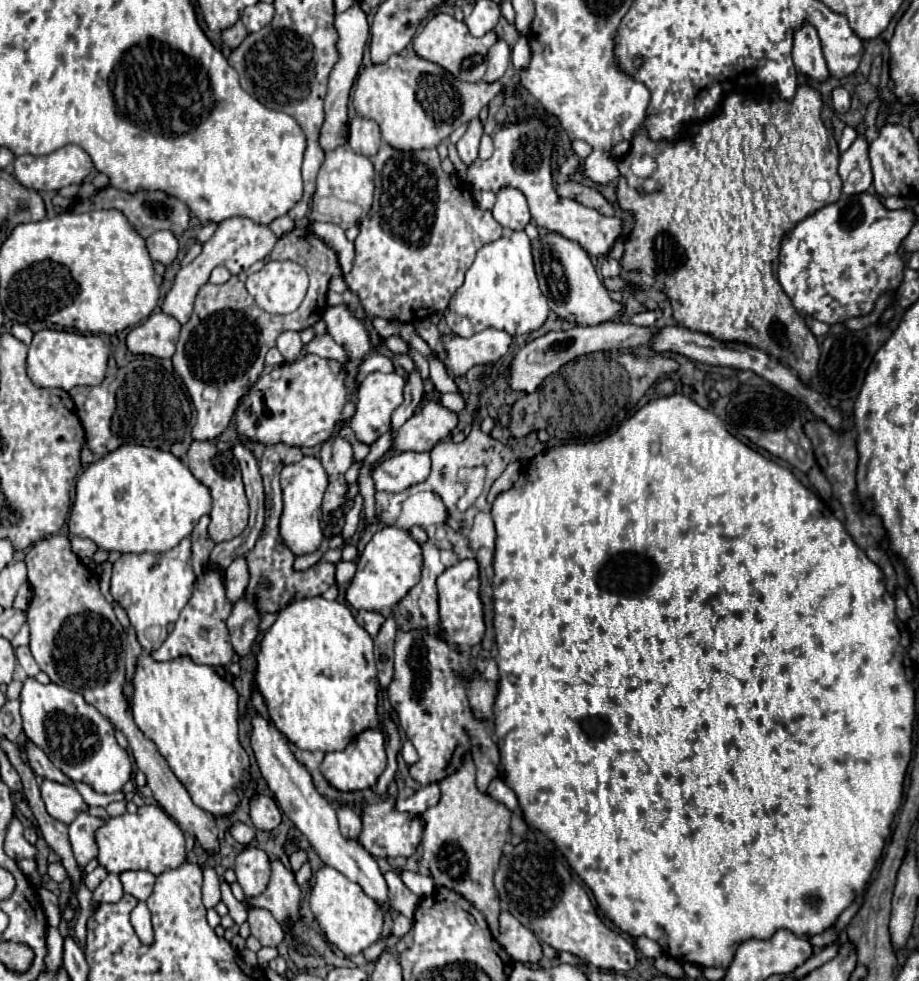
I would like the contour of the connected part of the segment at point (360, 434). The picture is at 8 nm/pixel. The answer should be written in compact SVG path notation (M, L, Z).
M371 372L363 378L355 398L355 414L351 418L351 430L355 432L359 442L371 446L379 436L391 430L391 414L403 402L403 386L405 386L405 378L399 372L391 372L391 374Z

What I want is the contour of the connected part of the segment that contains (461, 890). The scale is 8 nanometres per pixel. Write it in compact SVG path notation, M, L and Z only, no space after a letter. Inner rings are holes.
M467 760L467 764L463 764L463 768L455 772L455 776L447 776L447 780L441 780L439 786L439 804L427 808L425 814L421 814L425 822L421 844L423 858L429 864L435 886L449 888L469 900L485 916L493 938L497 938L501 908L493 876L507 842L511 810L475 788L475 766L471 764L471 760Z

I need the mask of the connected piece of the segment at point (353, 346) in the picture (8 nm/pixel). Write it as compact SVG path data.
M345 306L327 308L327 312L323 314L323 320L327 322L327 332L333 336L333 340L341 344L351 356L351 362L345 364L347 374L357 376L359 360L373 352L365 322L357 320Z

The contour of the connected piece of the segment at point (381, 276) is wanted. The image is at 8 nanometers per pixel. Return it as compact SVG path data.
M387 142L381 144L377 156L373 158L373 164L375 164L375 200L373 200L373 208L369 212L369 220L363 220L359 224L359 236L355 240L355 264L353 264L353 270L351 274L347 274L345 278L345 284L351 292L359 294L367 314L371 316L381 316L381 318L387 318L387 320L397 320L397 322L415 322L415 320L423 320L423 318L429 318L437 312L443 312L449 304L449 298L455 294L455 290L463 284L463 276L465 272L469 270L469 266L473 264L475 260L475 254L479 248L483 248L485 244L489 242L495 242L497 238L501 238L503 234L503 228L495 222L495 218L491 216L489 210L479 210L479 206L475 204L475 200L471 198L471 194L465 194L461 192L461 182L457 176L453 174L447 174L443 168L441 168L441 158L437 154L435 148L429 148L429 150L411 150L411 152L405 152L405 150L397 150L397 148L391 148Z

